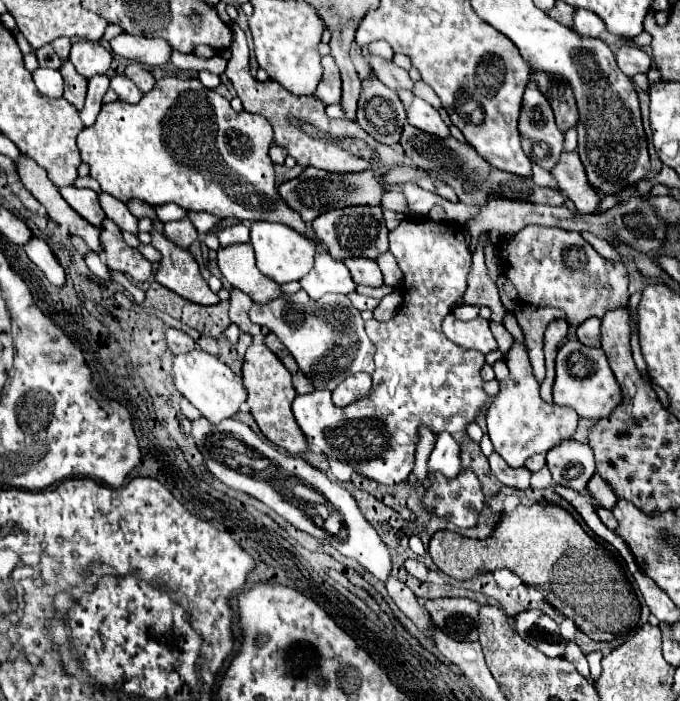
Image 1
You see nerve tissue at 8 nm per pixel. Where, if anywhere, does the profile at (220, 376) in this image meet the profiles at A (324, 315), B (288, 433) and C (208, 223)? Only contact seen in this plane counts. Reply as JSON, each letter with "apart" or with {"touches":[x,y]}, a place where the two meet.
{"A":"apart","B":{"touches":[243,387]},"C":"apart"}

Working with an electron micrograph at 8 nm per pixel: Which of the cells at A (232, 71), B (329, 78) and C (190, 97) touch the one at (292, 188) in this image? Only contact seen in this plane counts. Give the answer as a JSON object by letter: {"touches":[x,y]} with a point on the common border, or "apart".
{"A":{"touches":[340,173]},"B":"apart","C":{"touches":[291,208]}}

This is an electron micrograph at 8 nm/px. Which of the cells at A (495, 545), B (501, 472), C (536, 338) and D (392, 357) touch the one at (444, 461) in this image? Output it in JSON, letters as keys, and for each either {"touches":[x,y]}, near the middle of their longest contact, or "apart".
{"A":"apart","B":"apart","C":"apart","D":{"touches":[451,435]}}

